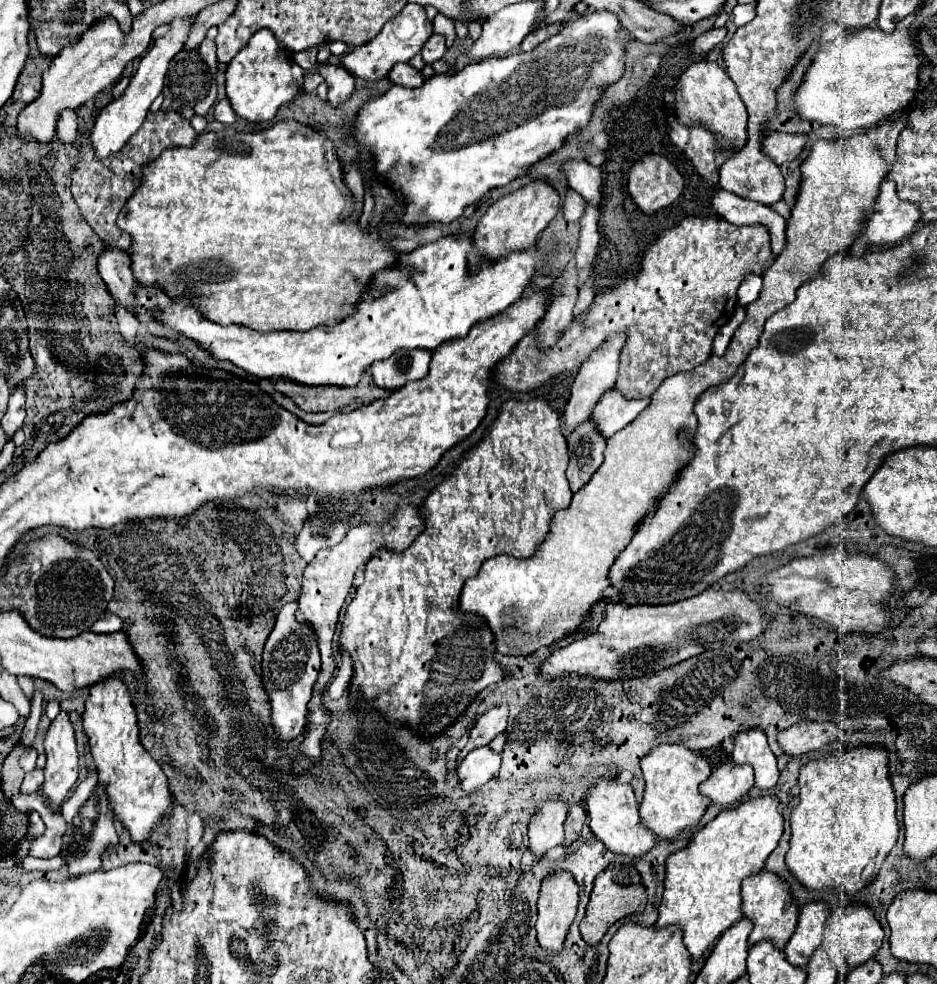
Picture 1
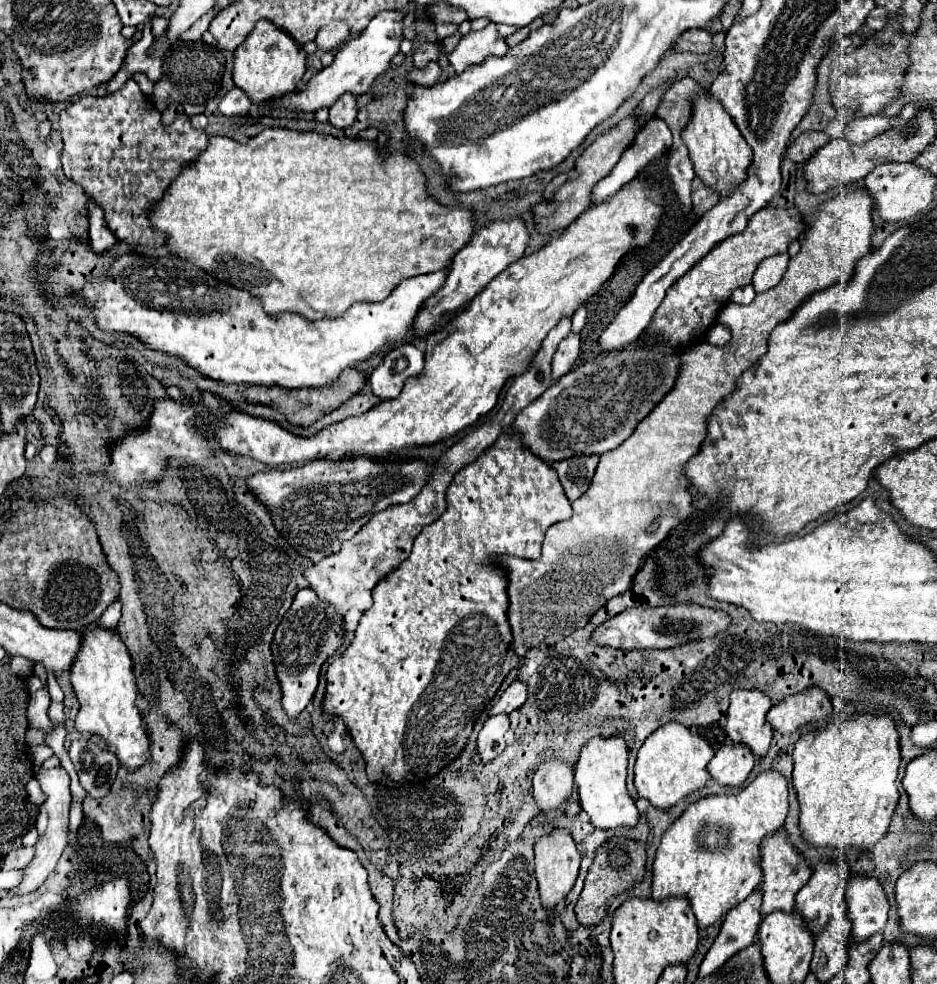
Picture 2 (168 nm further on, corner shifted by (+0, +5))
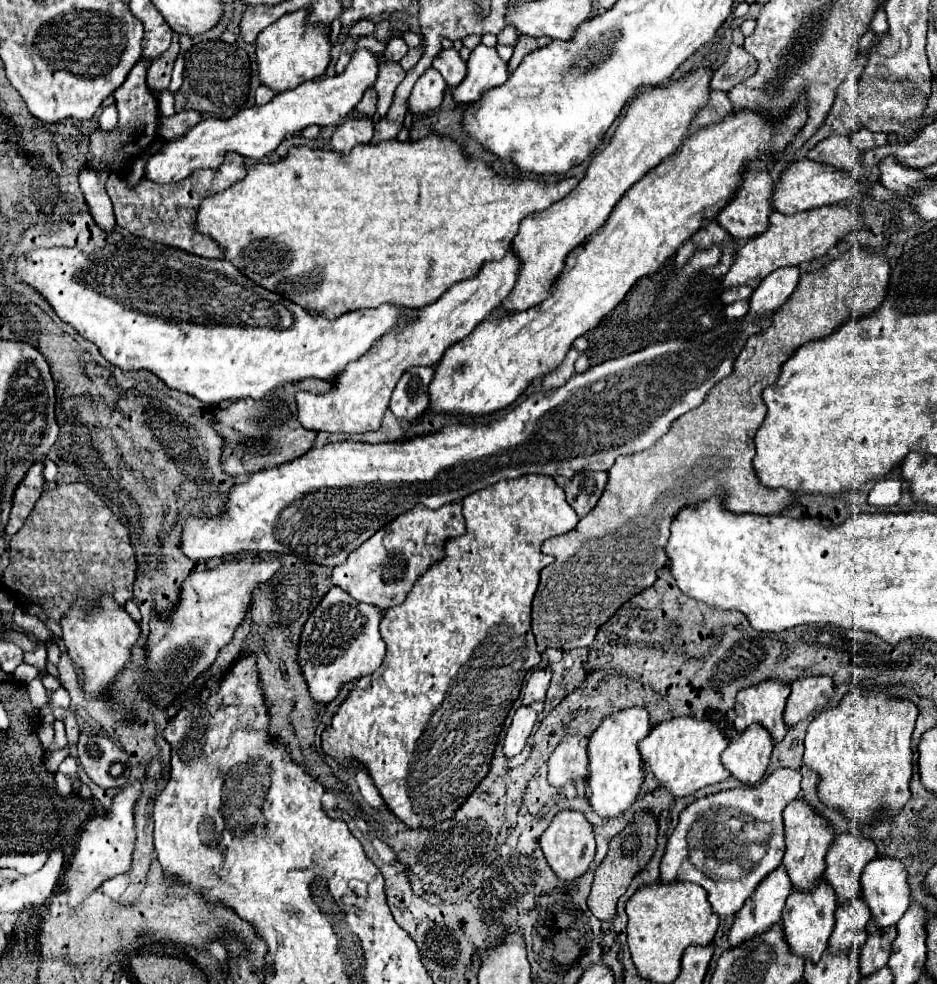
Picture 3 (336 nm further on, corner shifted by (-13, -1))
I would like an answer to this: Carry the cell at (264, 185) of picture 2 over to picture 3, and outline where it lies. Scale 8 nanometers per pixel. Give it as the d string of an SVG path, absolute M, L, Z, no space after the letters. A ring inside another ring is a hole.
M427 136L417 142L399 142L399 140L385 140L379 144L359 144L349 154L337 154L333 150L321 150L321 148L307 148L307 146L293 146L285 158L273 164L251 164L247 166L247 176L233 184L231 188L211 194L201 200L201 208L197 212L195 220L195 232L209 236L223 248L223 258L231 262L235 268L239 268L249 280L255 284L285 296L287 300L299 304L309 314L319 314L331 320L337 320L341 314L359 310L359 308L377 308L383 302L395 304L395 306L407 306L407 308L423 308L437 300L447 288L451 288L455 282L461 282L465 278L473 278L477 270L489 262L499 260L505 256L507 248L511 246L513 236L517 234L519 222L529 216L535 210L543 210L551 206L553 202L565 198L573 188L577 186L577 178L565 178L559 182L539 182L539 180L517 180L517 178L501 178L493 174L483 162L469 162L463 158L459 146L451 140L439 138L439 136Z

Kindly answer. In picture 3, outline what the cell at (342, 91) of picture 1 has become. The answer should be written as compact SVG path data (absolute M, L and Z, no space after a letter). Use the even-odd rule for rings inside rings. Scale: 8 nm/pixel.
M349 118L341 126L335 128L331 136L331 150L347 154L353 146L369 142L373 136L373 120L371 118Z

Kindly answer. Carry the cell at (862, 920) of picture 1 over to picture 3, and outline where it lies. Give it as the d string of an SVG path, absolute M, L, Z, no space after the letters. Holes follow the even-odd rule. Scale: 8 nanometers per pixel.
M875 858L863 872L863 898L879 928L889 928L909 908L909 884L903 864L895 858Z

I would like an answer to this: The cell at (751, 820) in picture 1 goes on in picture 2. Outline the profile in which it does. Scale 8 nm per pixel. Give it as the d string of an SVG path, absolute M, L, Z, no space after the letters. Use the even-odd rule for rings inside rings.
M776 770L760 772L736 794L710 794L688 804L684 814L662 834L654 856L652 898L662 900L666 896L686 896L700 928L722 920L728 910L738 906L760 886L760 844L766 834L772 834L784 824L786 814L786 778ZM704 828L718 830L716 848L710 848L704 842Z

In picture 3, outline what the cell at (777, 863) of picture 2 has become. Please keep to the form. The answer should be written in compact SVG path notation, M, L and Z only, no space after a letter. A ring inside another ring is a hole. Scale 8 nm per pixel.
M801 798L791 802L785 810L783 810L783 822L785 822L785 856L783 856L783 866L785 872L791 878L793 890L797 892L807 892L811 888L815 888L815 884L821 880L823 876L823 868L825 868L825 856L833 844L833 830L831 826L817 816L811 806L807 802L803 802Z

